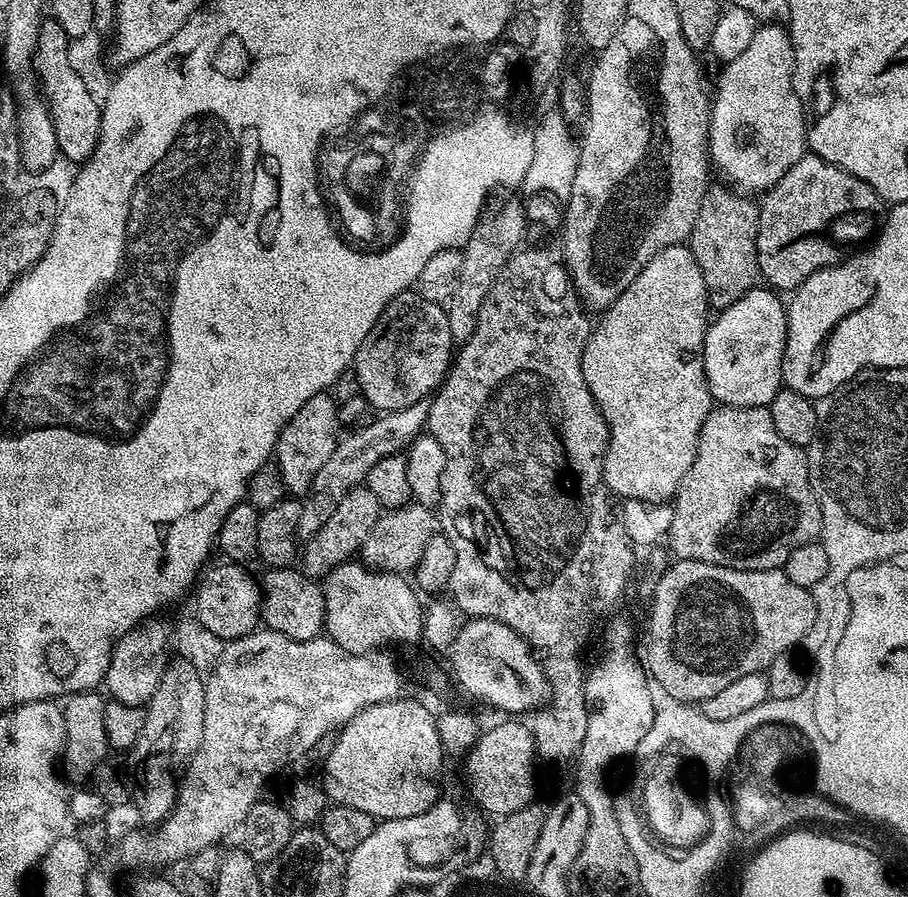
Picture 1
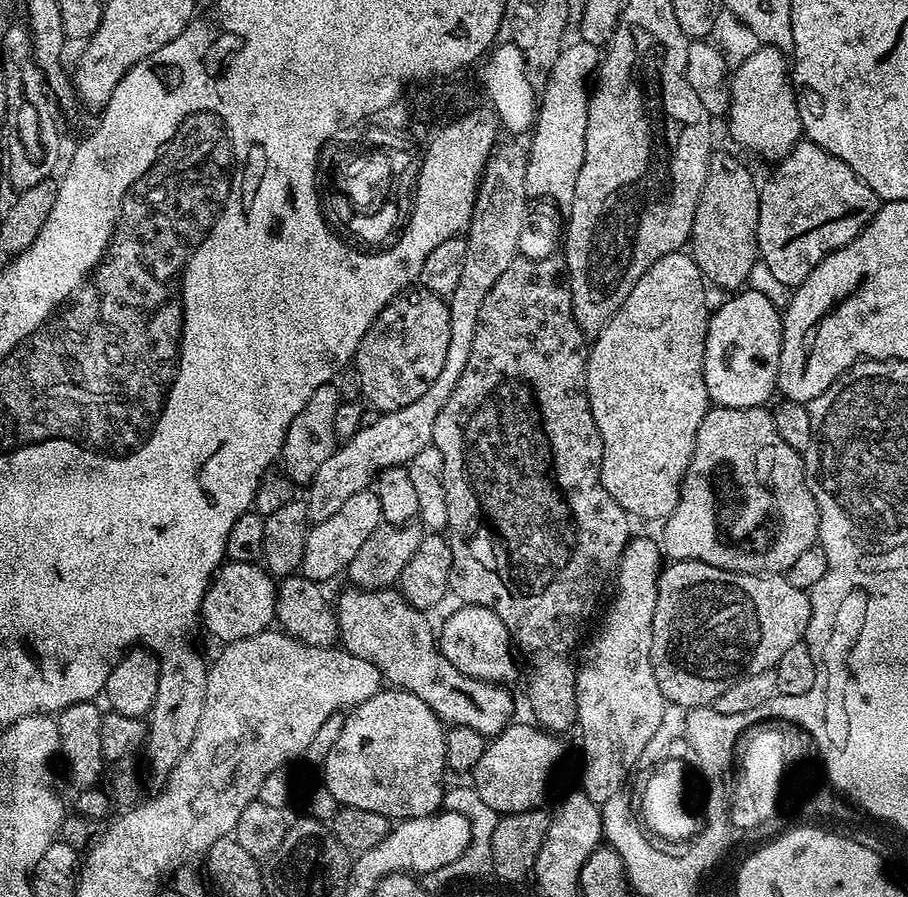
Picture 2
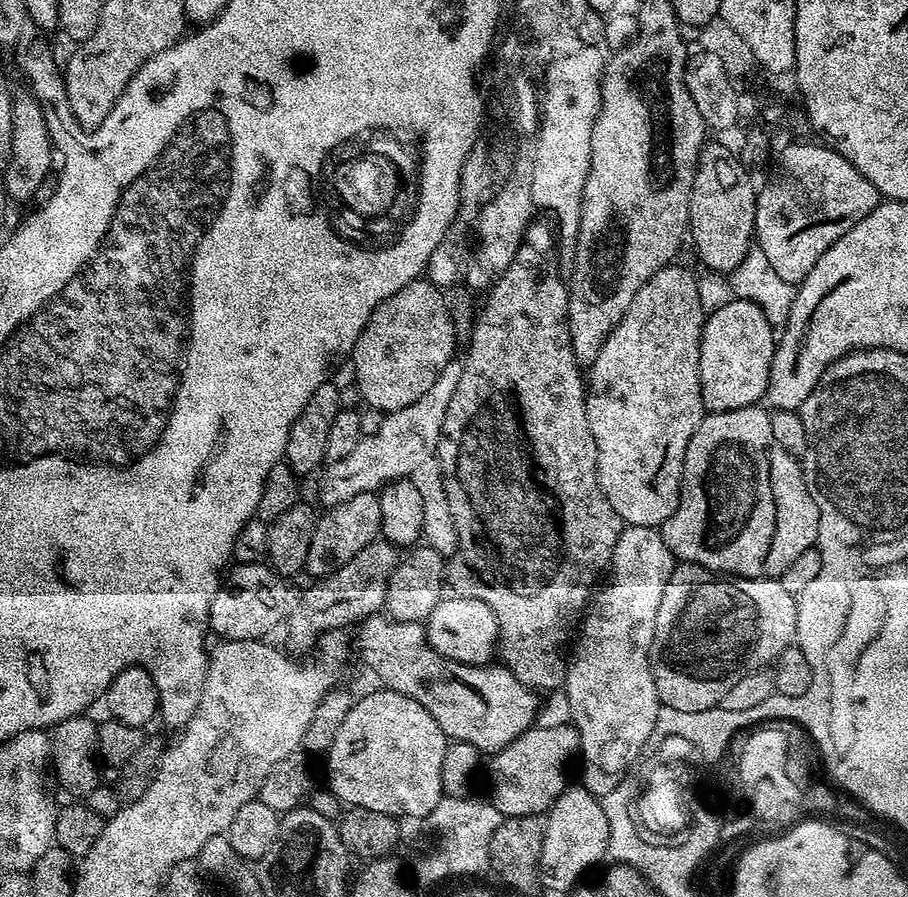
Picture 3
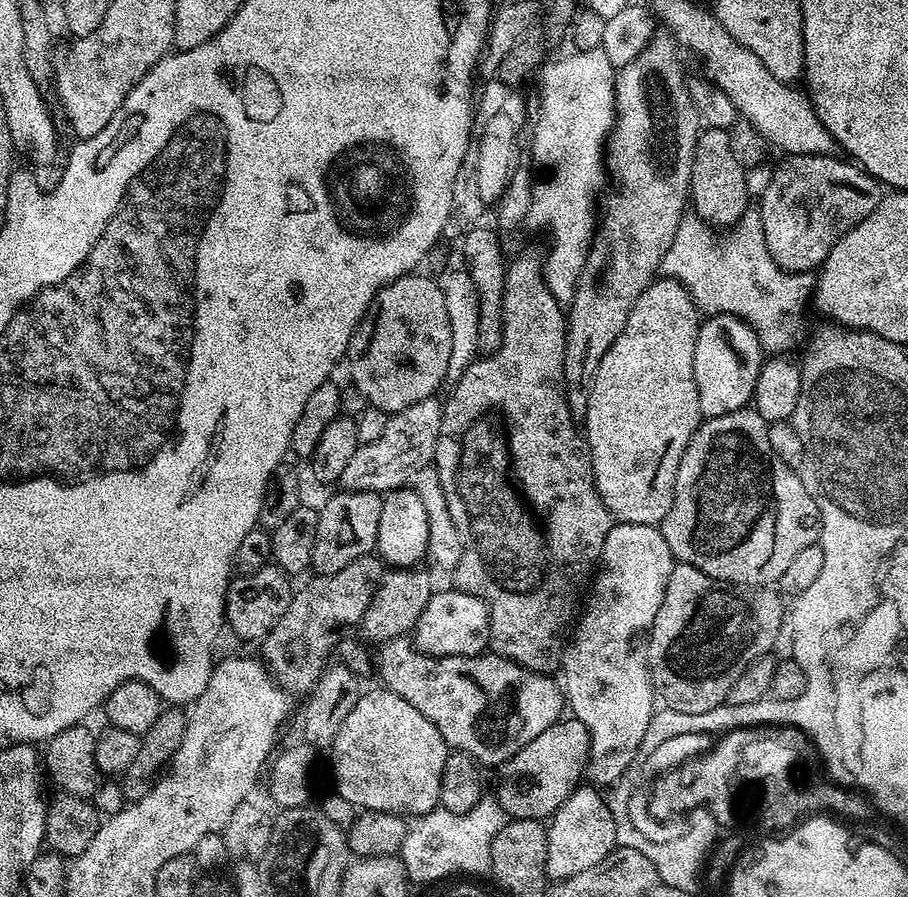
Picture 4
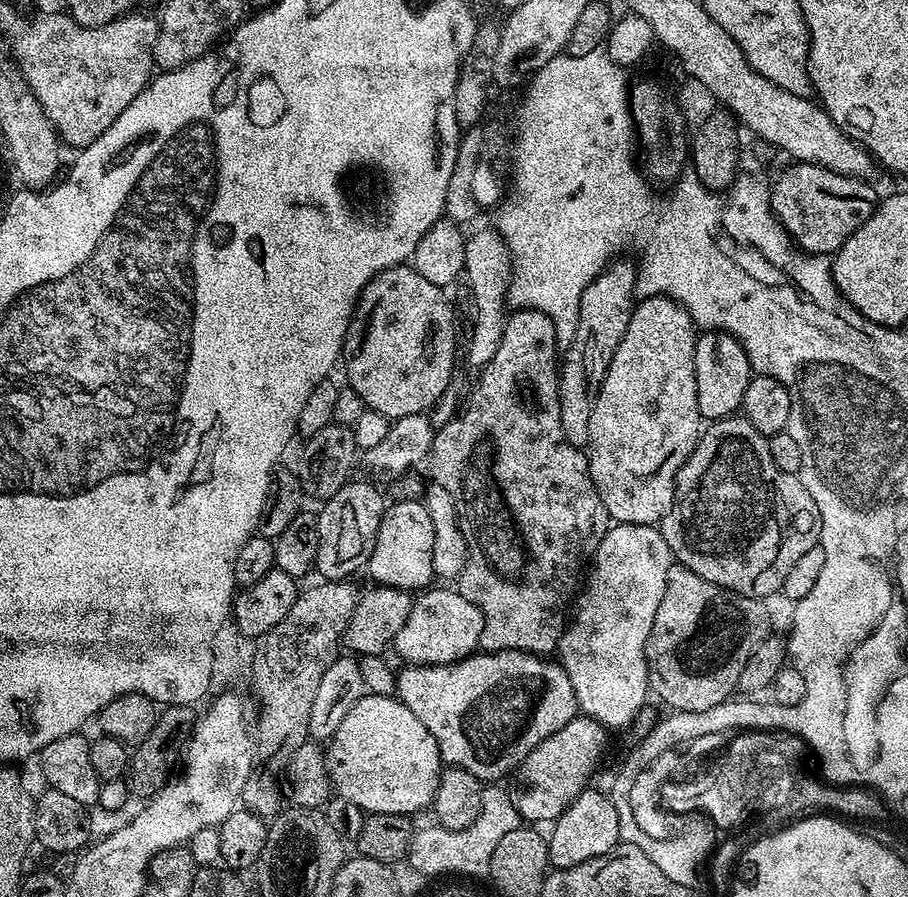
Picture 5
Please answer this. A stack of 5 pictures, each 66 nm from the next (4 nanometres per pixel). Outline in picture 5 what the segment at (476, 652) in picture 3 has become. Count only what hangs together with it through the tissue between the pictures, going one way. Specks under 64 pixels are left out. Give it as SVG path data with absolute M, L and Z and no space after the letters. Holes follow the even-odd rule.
M436 587L421 591L413 599L410 618L396 635L394 649L408 664L452 664L455 660L465 660L480 648L484 616L478 606L466 602L455 587Z

